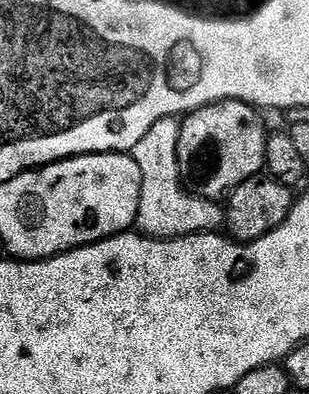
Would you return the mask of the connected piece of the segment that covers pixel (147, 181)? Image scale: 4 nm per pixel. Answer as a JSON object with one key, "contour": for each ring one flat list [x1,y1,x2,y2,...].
{"contour":[[177,117,154,122,146,138,138,142,134,155,142,170,142,194,135,227,154,240,177,240,179,236,193,236,199,232,220,232,226,224,226,212,217,201,203,200,184,187,180,179,178,138,181,121]]}

